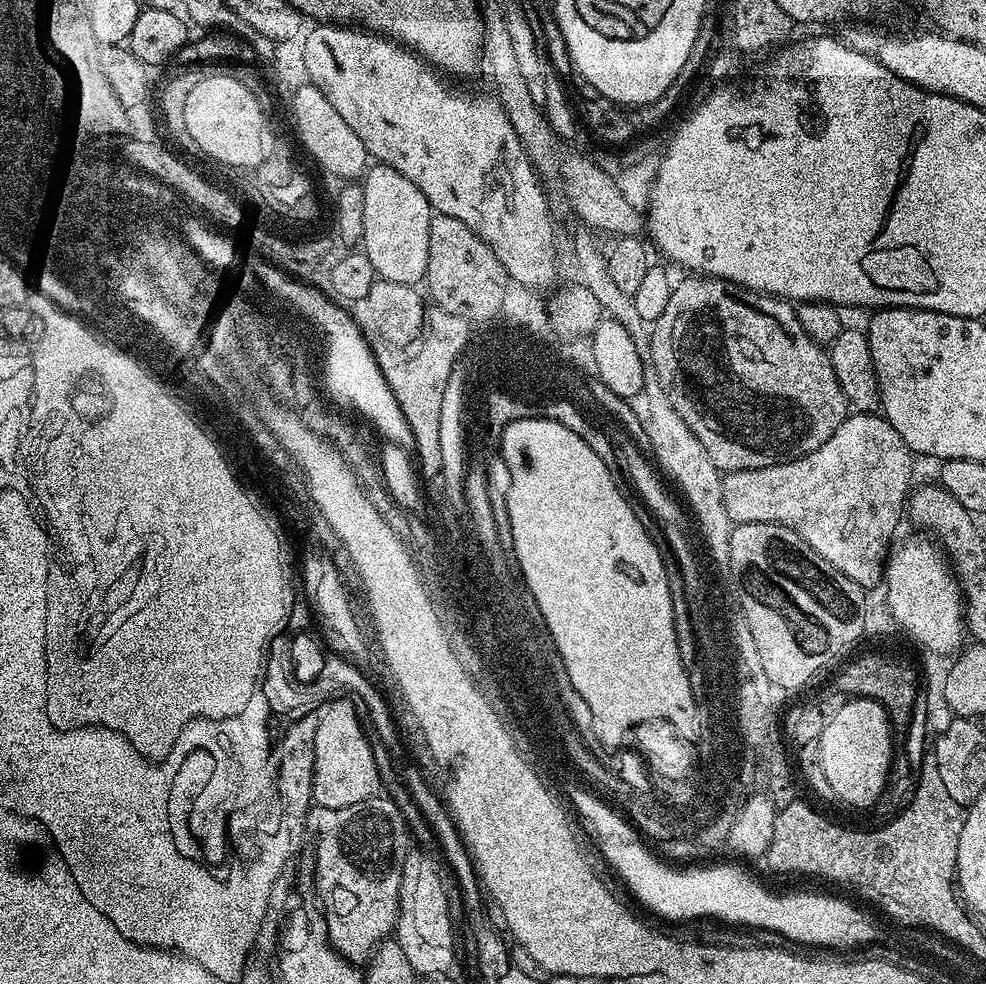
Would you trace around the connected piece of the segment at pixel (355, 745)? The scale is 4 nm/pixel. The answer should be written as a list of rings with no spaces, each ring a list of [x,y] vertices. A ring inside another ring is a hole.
[[[348,698],[325,699],[314,717],[312,798],[317,808],[338,810],[342,806],[354,806],[354,802],[366,802],[366,798],[381,791],[376,752],[364,733],[359,710],[351,703],[355,704]]]

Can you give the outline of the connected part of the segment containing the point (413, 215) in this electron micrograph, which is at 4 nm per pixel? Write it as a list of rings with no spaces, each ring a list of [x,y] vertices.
[[[373,163],[362,177],[362,187],[365,196],[360,228],[364,238],[362,252],[373,264],[375,275],[390,282],[419,285],[426,277],[430,250],[430,222],[434,215],[430,202],[410,178],[398,174],[389,164]]]

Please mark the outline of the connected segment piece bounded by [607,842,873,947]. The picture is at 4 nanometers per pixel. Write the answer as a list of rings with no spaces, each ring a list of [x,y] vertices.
[[[647,843],[640,844],[622,844],[626,846],[626,850],[630,850],[630,858],[614,858],[614,862],[607,864],[607,867],[611,869],[613,873],[617,873],[624,879],[624,884],[631,895],[636,896],[641,905],[645,904],[647,900],[652,900],[654,904],[651,906],[668,906],[668,912],[663,917],[665,921],[674,922],[675,920],[700,920],[703,916],[709,916],[712,920],[721,920],[724,924],[741,924],[744,928],[765,928],[768,932],[777,932],[780,936],[785,936],[788,940],[793,940],[793,945],[805,946],[805,945],[820,945],[822,947],[830,947],[831,944],[855,944],[856,941],[869,940],[873,936],[872,926],[864,920],[863,916],[855,909],[856,904],[853,901],[839,900],[836,896],[823,896],[820,892],[771,892],[764,884],[759,884],[750,873],[744,868],[739,868],[741,866],[736,862],[712,862],[707,866],[709,868],[702,868],[706,866],[673,866],[671,863],[665,862]]]

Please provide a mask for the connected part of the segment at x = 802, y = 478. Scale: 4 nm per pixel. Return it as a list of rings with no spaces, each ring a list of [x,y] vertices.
[[[853,411],[844,417],[842,426],[838,426],[818,450],[810,450],[805,456],[783,460],[774,466],[727,473],[721,479],[722,502],[733,525],[780,524],[794,530],[794,534],[826,558],[834,570],[846,574],[846,578],[853,580],[859,588],[871,590],[886,576],[886,561],[894,544],[892,535],[900,518],[903,519],[912,486],[912,460],[913,453],[883,415]]]

